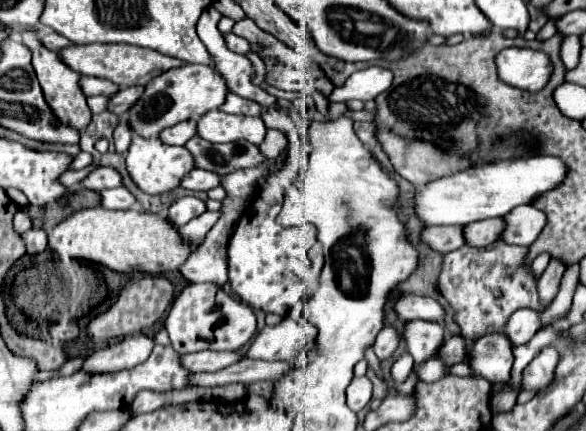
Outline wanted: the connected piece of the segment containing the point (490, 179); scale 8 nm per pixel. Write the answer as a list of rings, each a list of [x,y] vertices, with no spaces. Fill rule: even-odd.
[[[533,155],[527,159],[501,161],[491,165],[475,165],[465,171],[433,179],[425,187],[415,187],[413,211],[423,225],[465,225],[463,237],[469,247],[487,247],[495,243],[503,231],[501,219],[517,205],[527,205],[539,193],[549,191],[565,177],[565,163],[549,155]],[[483,219],[483,221],[479,221]],[[473,221],[473,223],[471,223]]]

